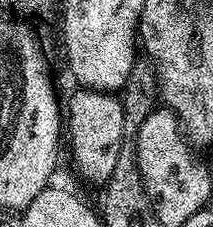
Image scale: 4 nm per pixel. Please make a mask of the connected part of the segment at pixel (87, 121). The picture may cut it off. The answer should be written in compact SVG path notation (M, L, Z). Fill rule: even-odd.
M81 87L67 103L67 147L73 150L73 163L89 183L104 185L119 161L121 144L126 142L125 105L116 94Z

